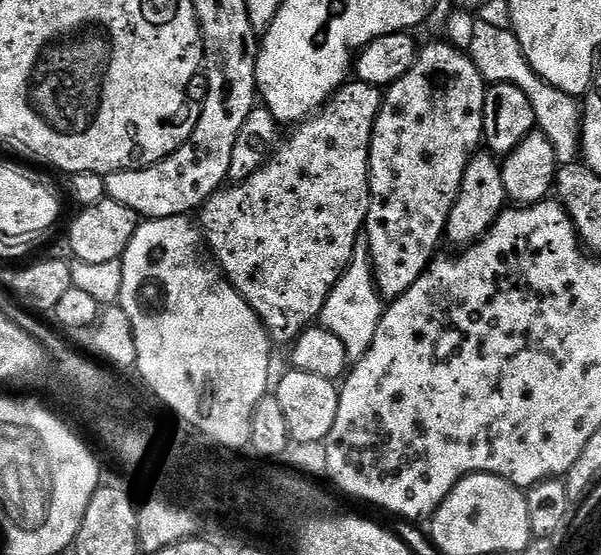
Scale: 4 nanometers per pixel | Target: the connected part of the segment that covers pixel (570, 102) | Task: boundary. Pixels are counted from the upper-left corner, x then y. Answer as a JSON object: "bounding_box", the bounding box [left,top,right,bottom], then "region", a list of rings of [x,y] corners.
{"bounding_box":[467,20,582,165],"region":[[[478,20],[467,53],[488,85],[514,84],[527,96],[527,100],[531,101],[532,111],[535,112],[536,127],[551,142],[560,165],[569,165],[578,159],[582,112],[578,99],[574,95],[560,92],[534,72],[512,29],[496,28]]]}

